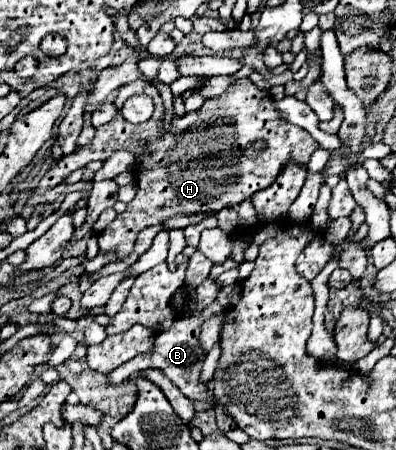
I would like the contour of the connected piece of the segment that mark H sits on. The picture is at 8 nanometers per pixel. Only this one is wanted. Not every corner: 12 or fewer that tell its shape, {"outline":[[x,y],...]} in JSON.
{"outline":[[248,78],[174,116],[118,114],[36,188],[112,150],[138,156],[138,192],[98,234],[126,260],[168,216],[234,208],[318,142]]}

